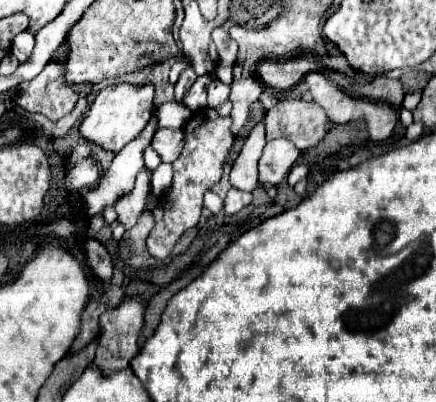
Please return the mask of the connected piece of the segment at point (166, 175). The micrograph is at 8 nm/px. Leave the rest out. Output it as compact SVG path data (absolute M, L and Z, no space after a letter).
M160 164L152 172L152 192L156 196L166 194L170 188L170 180L172 180L172 164Z

